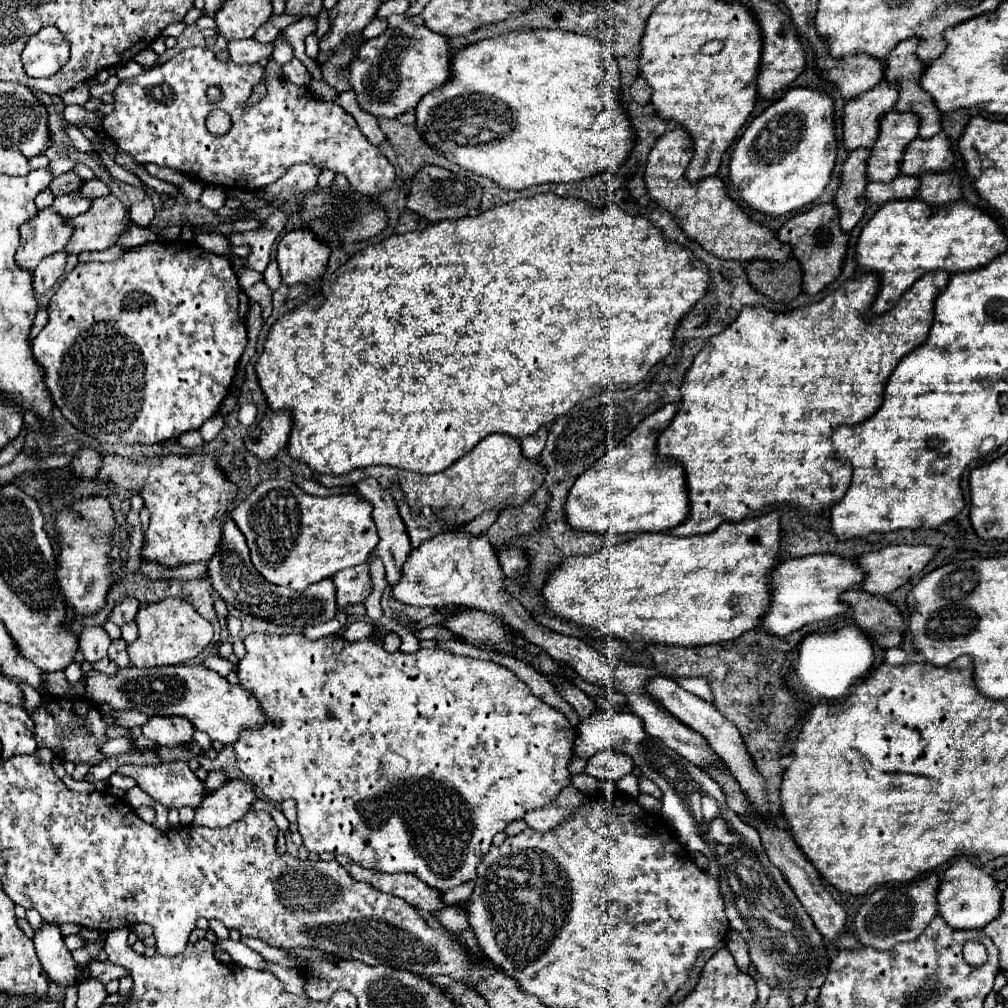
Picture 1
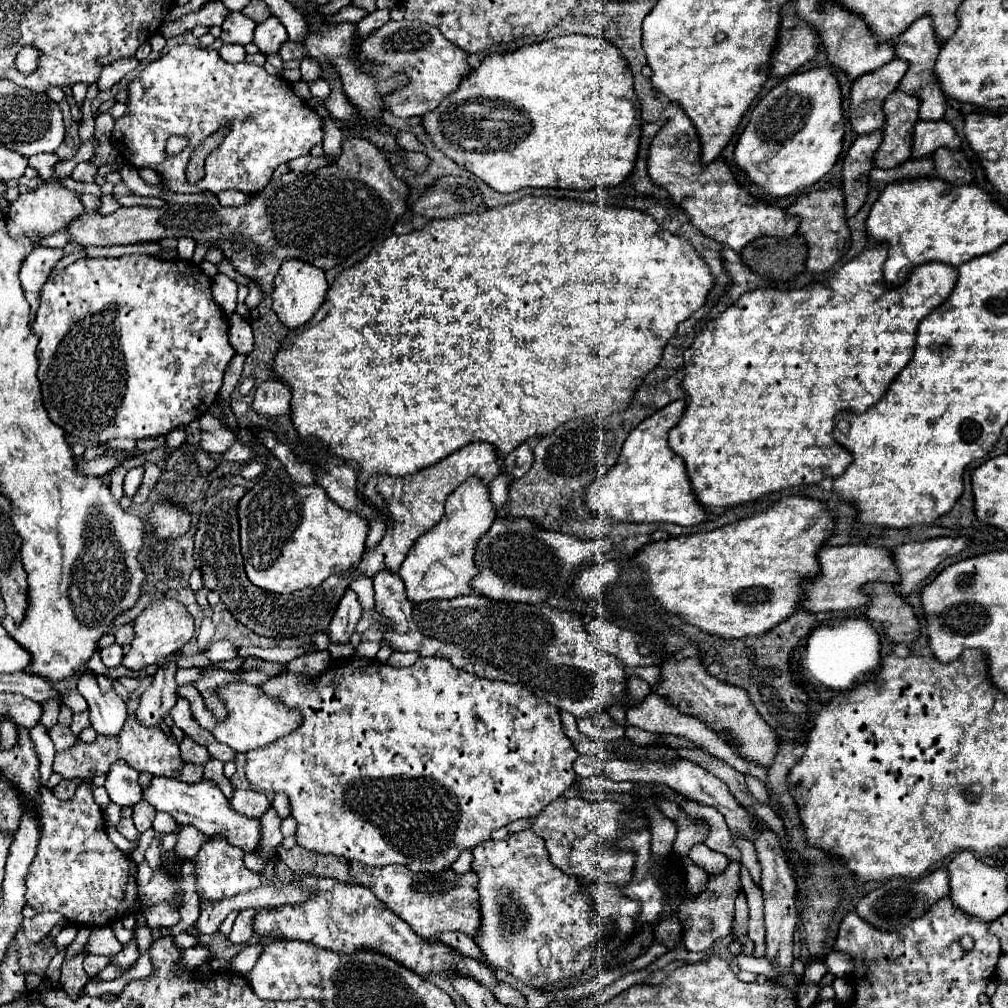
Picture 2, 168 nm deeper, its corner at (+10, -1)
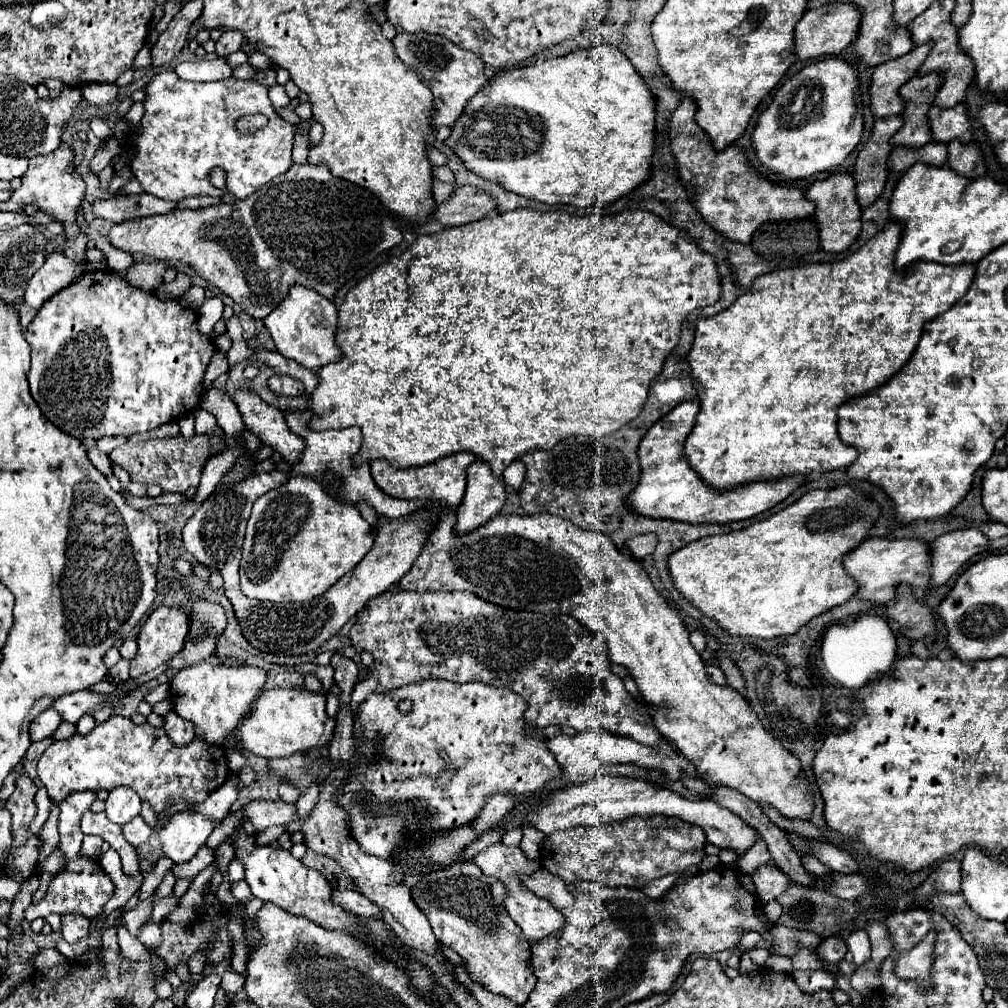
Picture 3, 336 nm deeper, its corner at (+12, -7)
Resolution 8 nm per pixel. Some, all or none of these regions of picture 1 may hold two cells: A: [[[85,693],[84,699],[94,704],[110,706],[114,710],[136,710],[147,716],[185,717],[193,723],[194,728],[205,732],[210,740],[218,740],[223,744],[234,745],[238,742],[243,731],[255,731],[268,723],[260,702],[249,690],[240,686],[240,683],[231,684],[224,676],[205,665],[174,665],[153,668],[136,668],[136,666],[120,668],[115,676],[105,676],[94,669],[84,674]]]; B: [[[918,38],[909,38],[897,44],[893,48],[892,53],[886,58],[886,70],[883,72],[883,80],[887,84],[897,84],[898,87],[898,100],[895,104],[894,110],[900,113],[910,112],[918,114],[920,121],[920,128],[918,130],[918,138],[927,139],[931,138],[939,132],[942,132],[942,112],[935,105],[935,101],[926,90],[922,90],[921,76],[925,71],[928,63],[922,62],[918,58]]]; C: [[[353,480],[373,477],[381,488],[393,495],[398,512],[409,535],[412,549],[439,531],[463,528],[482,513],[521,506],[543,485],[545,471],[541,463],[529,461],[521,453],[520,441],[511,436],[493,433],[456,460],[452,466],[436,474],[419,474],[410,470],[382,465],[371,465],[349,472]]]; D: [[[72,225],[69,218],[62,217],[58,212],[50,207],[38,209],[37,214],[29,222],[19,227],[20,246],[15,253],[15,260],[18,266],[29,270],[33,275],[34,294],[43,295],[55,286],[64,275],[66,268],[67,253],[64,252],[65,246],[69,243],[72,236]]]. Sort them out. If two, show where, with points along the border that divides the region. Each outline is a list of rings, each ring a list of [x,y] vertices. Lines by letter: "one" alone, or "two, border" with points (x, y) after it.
A: one
B: one
C: one
D: two, border (63, 251), (60, 250), (46, 256), (32, 273)

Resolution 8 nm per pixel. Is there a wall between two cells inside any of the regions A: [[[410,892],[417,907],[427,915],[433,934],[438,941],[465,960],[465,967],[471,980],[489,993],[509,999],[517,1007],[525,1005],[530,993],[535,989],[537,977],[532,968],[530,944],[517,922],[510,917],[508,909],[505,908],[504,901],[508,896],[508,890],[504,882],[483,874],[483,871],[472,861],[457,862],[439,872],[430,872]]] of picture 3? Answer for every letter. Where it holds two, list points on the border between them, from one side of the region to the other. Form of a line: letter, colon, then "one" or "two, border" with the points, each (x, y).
A: one

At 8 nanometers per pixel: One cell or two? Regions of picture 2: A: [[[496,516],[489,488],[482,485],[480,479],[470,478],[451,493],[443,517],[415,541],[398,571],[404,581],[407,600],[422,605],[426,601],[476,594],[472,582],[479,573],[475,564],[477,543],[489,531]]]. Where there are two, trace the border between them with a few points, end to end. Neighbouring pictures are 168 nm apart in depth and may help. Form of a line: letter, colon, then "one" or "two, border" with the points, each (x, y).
A: one

